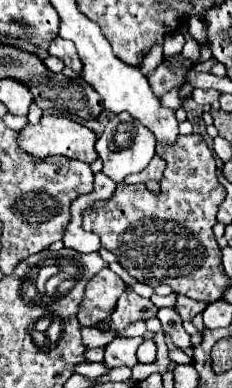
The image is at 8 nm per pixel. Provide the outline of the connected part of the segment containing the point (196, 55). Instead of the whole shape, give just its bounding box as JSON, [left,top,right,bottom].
[180,23,200,65]

